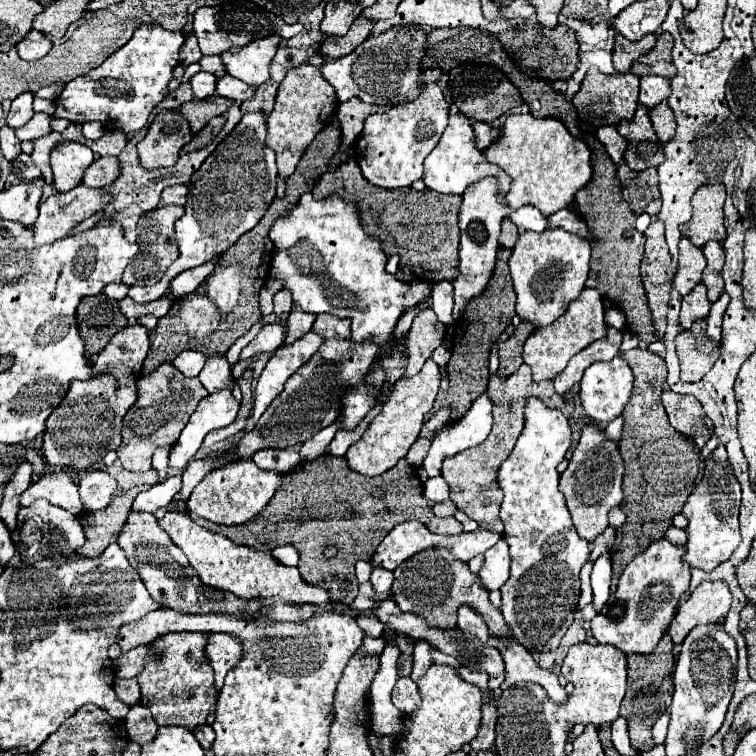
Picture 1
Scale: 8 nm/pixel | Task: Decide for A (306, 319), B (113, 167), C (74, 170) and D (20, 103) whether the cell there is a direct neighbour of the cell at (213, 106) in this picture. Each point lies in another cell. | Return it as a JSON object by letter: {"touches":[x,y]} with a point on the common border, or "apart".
{"A":"apart","B":"apart","C":"apart","D":"apart"}

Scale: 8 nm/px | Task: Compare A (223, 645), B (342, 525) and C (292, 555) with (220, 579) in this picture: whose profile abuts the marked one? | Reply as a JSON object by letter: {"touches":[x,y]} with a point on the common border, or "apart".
{"A":"apart","B":{"touches":[226,536]},"C":{"touches":[278,561]}}

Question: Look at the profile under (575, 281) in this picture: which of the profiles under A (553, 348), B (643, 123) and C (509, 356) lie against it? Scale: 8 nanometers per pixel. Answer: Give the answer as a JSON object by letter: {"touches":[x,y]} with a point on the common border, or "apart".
{"A":{"touches":[563,313]},"B":"apart","C":{"touches":[530,322]}}

